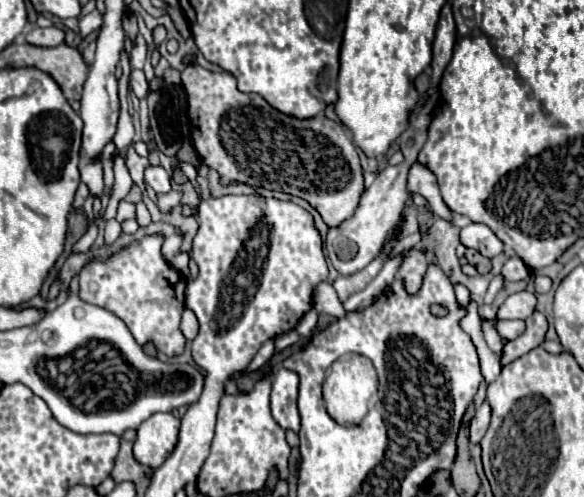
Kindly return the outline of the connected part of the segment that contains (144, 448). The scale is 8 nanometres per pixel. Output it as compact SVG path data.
M169 412L149 416L137 430L137 440L133 446L135 458L151 468L161 466L177 444L179 426L179 418Z

